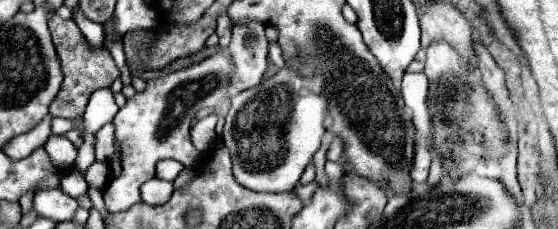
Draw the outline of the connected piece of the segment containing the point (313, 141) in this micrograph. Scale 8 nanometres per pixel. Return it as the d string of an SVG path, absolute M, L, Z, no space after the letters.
M288 66L276 72L272 78L262 82L258 90L244 90L232 98L232 108L226 116L222 142L232 158L232 172L238 184L254 190L254 192L290 192L306 164L320 148L320 138L326 132L324 116L326 116L326 96L322 94L322 76L302 78Z

